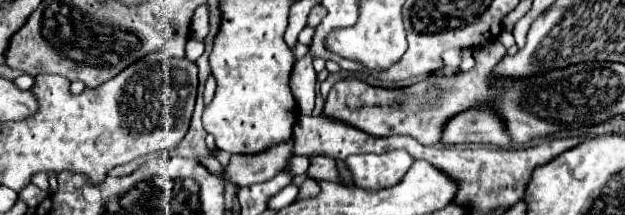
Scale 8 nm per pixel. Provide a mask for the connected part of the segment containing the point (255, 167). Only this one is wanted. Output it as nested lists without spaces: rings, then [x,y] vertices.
[[[293,140],[273,144],[257,154],[235,154],[231,156],[231,164],[227,166],[225,172],[229,182],[237,186],[267,182],[285,168],[287,158],[291,158],[291,154],[293,154]]]

